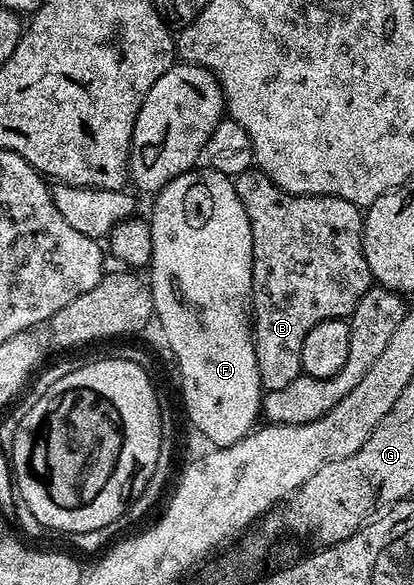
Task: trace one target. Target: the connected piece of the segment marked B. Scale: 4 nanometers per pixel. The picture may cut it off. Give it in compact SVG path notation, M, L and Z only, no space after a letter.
M249 171L239 174L235 178L236 190L244 204L246 215L250 219L250 231L252 232L252 303L250 306L251 316L254 318L254 340L256 343L256 358L258 359L258 375L261 386L265 390L285 389L294 383L294 379L301 376L302 370L302 343L306 343L306 335L318 323L323 321L335 321L337 319L351 318L354 307L366 295L368 289L373 288L372 272L364 258L364 218L361 206L350 203L341 197L296 197L293 193L283 193L265 173Z

